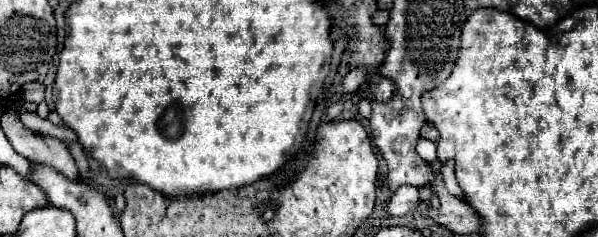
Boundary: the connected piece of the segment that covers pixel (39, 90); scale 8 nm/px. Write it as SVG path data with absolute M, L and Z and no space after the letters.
M26 84L24 86L24 100L40 104L44 100L44 84Z

